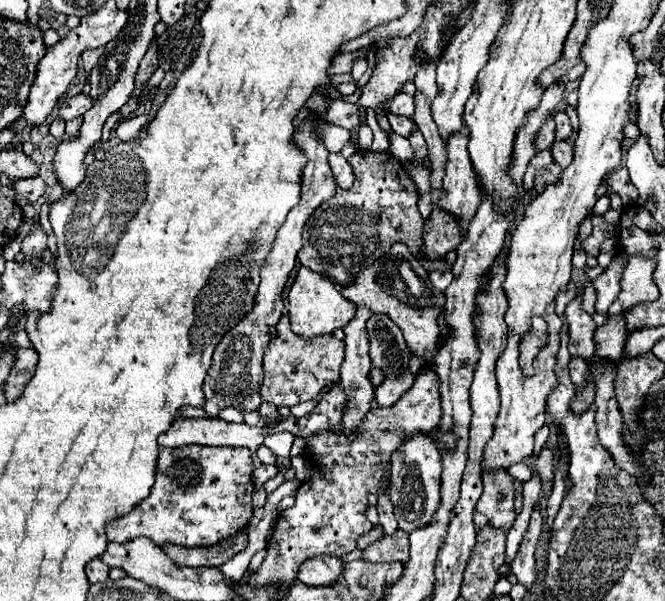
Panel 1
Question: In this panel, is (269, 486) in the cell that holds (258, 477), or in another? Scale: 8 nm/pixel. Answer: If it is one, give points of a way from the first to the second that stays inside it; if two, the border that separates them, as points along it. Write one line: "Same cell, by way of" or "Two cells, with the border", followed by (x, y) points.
Two cells, with the border (262, 486), (268, 480), (274, 478), (277, 475), (278, 467)

